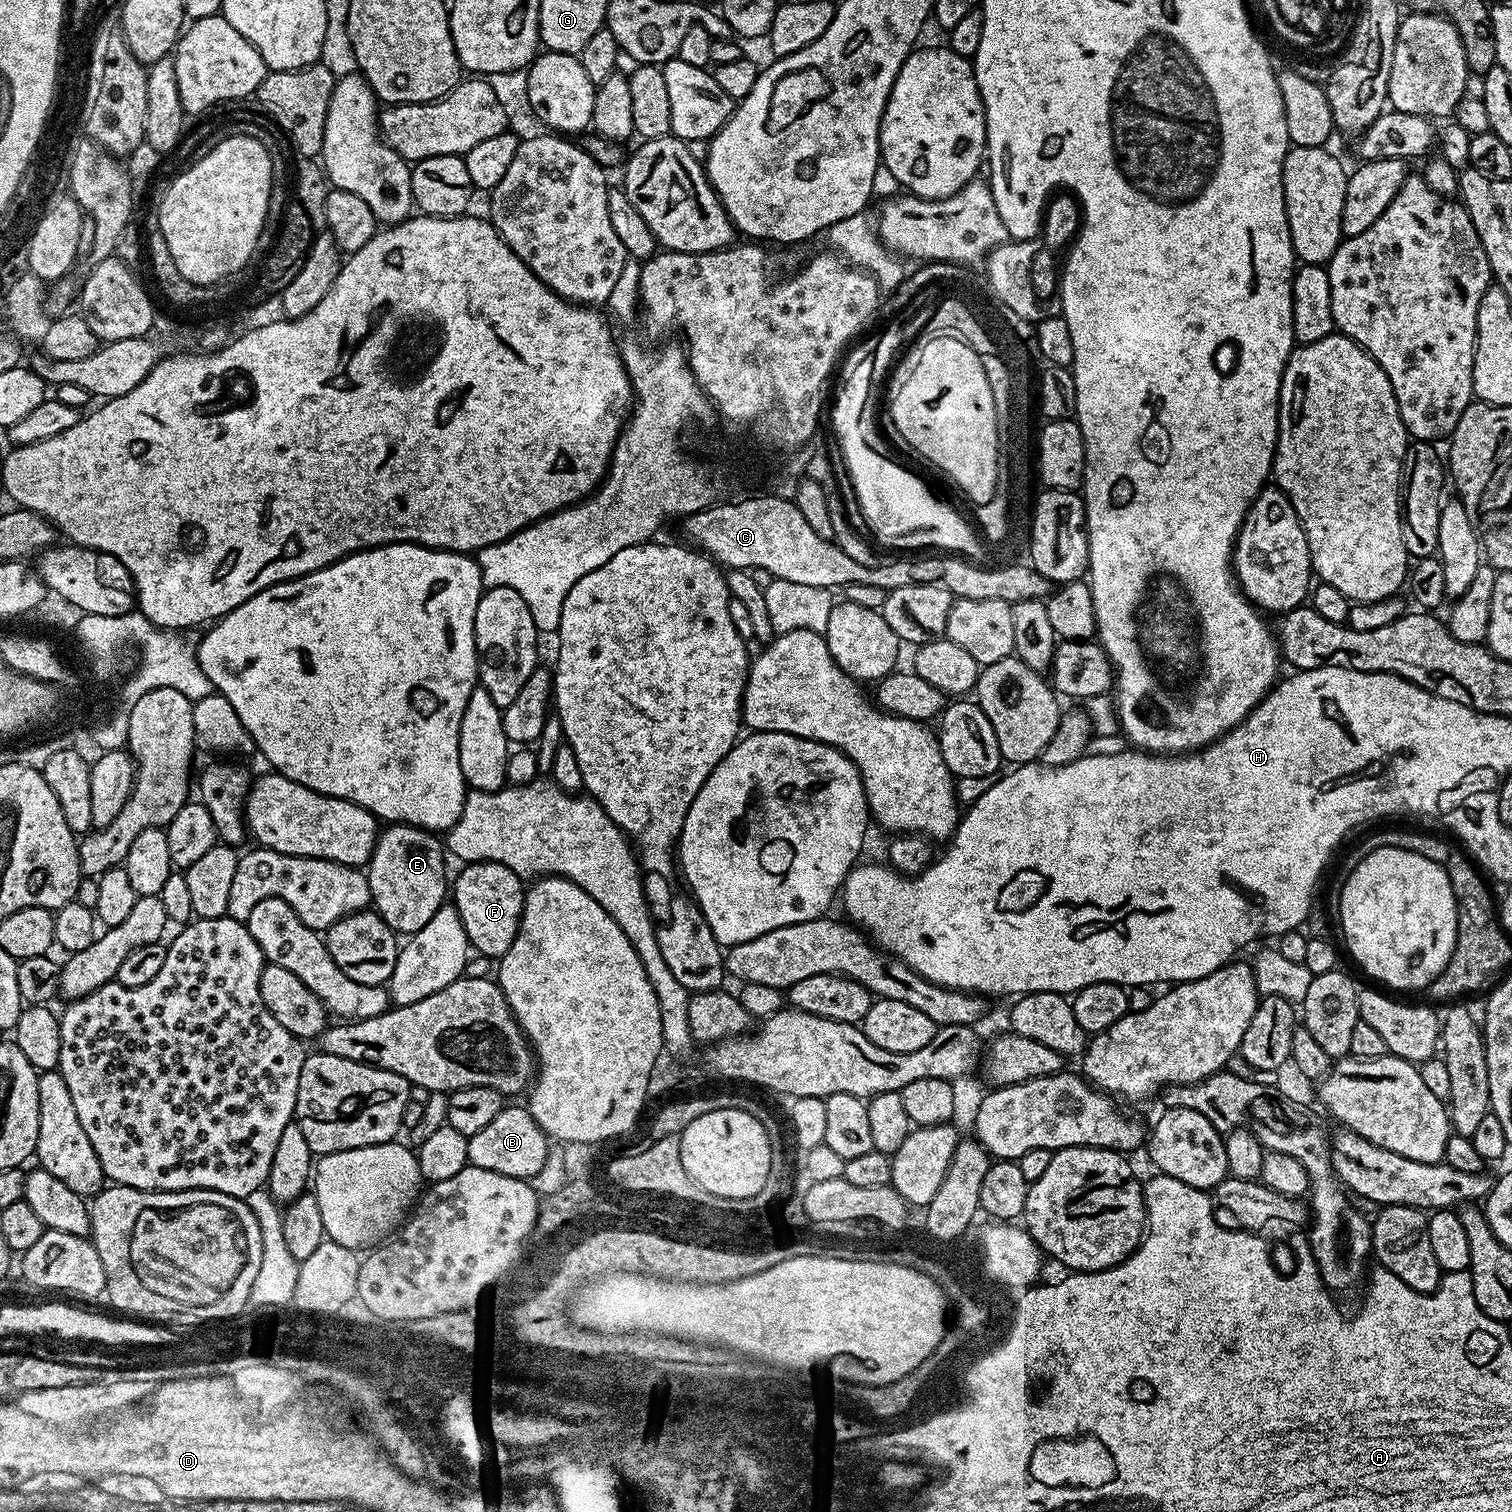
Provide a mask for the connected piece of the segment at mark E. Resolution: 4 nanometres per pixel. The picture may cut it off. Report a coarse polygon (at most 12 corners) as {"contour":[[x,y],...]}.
{"contour":[[389,823],[366,865],[371,907],[397,934],[446,902],[439,835]]}

